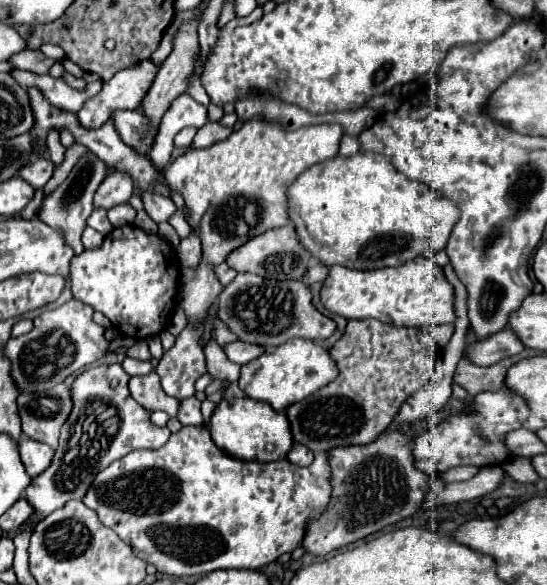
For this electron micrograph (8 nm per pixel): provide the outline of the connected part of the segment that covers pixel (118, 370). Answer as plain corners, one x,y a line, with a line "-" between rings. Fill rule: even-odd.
103,364
81,372
73,382
73,410
61,428
55,458
25,490
27,500
39,518
61,508
67,500
81,500
91,486
91,480
113,460
123,458
131,450
155,450
165,446
171,436
169,428
159,428
149,422
149,412
133,400
127,388
129,378
131,376
121,364

